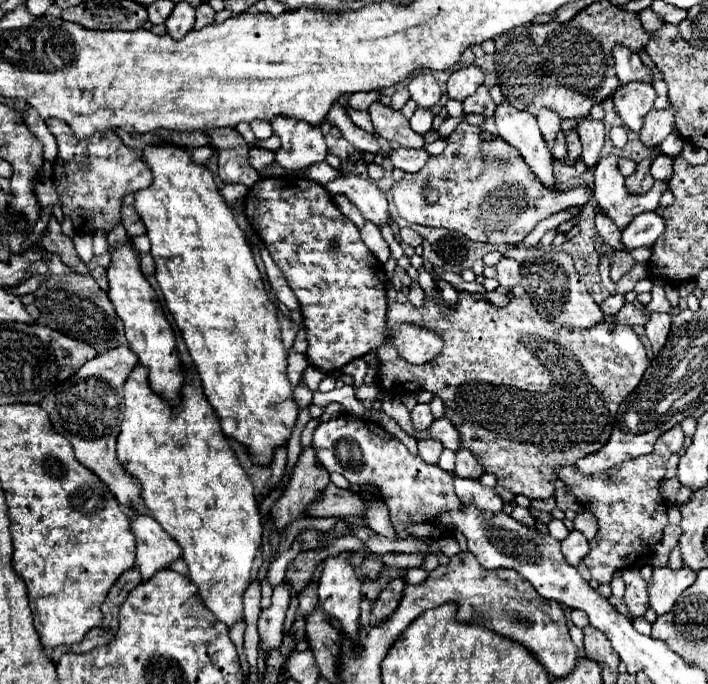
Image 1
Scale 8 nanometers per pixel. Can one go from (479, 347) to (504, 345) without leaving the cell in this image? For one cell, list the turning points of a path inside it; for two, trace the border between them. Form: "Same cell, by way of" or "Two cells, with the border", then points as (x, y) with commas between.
Same cell, by way of (490, 351)

